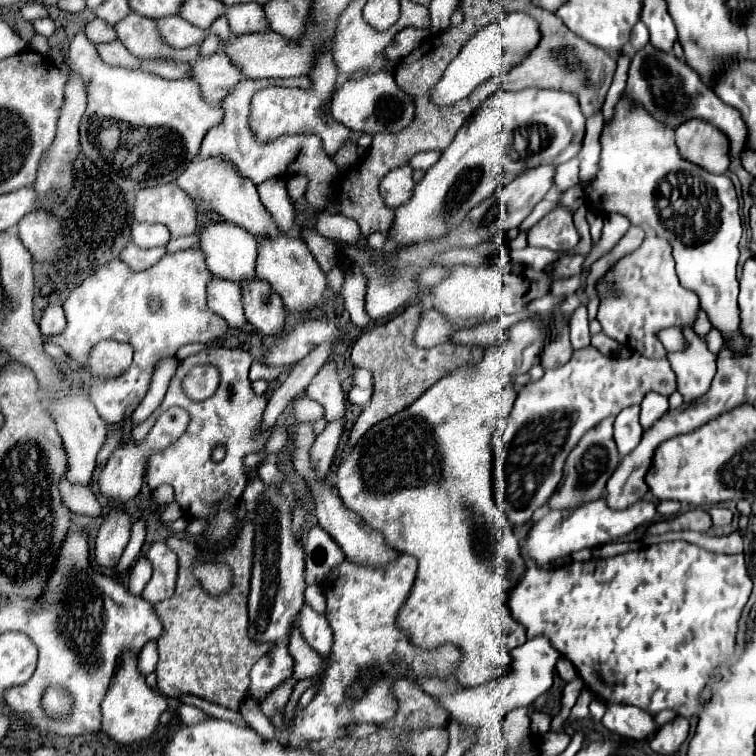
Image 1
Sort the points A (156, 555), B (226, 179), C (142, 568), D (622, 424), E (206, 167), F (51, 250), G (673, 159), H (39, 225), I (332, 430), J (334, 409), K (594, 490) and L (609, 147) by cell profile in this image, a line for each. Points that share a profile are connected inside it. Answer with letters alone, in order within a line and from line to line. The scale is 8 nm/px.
A
B E
C
D
F H
G L
I
J
K

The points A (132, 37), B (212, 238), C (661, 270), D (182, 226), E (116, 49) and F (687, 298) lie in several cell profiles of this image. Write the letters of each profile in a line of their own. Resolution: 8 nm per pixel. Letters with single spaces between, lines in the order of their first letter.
A
B
C F
D
E

